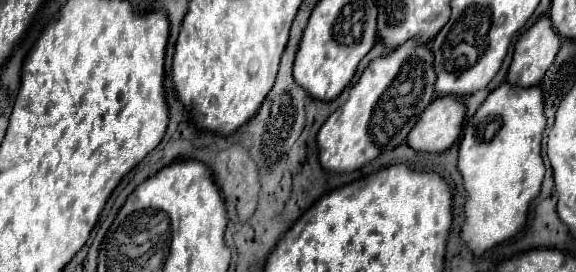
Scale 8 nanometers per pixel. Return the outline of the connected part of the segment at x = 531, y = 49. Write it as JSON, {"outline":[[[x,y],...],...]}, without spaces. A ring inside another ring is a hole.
{"outline":[[[542,16],[528,28],[514,46],[514,58],[508,70],[508,82],[520,88],[536,86],[560,48],[560,38],[552,28],[548,16]]]}

